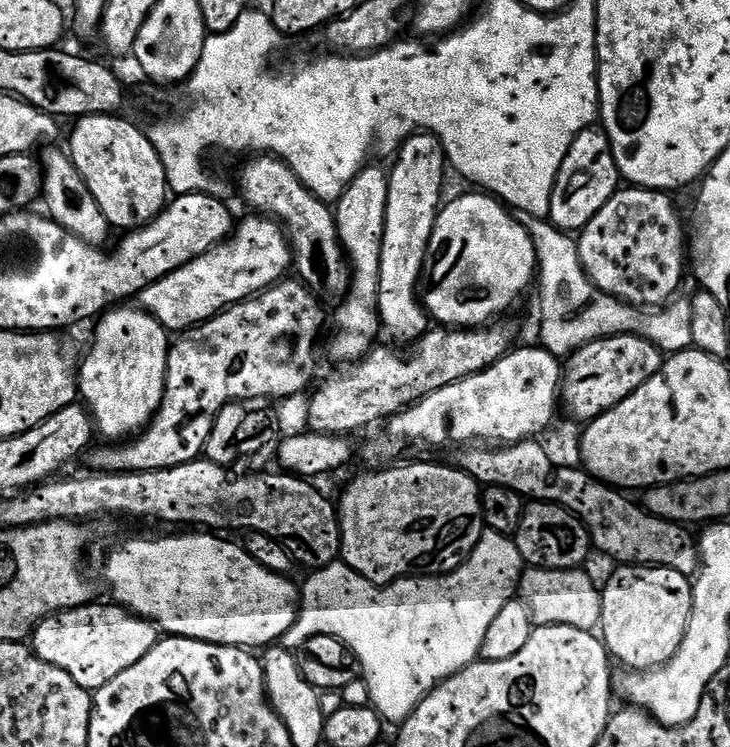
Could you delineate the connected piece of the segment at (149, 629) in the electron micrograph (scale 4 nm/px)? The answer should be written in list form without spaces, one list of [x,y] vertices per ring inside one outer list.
[[[115,602],[108,604],[83,604],[81,608],[71,608],[65,612],[55,612],[52,616],[46,616],[38,625],[30,637],[30,647],[42,662],[50,662],[50,666],[58,666],[58,670],[66,670],[78,686],[82,686],[87,692],[95,694],[106,682],[118,678],[122,670],[130,670],[134,662],[146,658],[146,654],[155,646],[158,639],[158,629],[153,621],[137,616],[135,612]]]

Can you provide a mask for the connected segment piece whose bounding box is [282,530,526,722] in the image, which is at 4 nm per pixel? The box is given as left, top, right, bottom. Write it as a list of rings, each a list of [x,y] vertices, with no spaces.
[[[485,530],[478,546],[470,553],[462,566],[438,576],[417,574],[393,584],[371,584],[362,578],[349,564],[337,562],[324,568],[309,571],[308,581],[300,592],[300,607],[294,626],[282,637],[283,647],[298,650],[315,636],[333,636],[343,642],[360,663],[362,679],[372,689],[371,707],[385,722],[403,722],[414,714],[428,693],[462,669],[477,663],[482,638],[502,606],[517,595],[520,578],[526,565],[515,539],[491,530]]]

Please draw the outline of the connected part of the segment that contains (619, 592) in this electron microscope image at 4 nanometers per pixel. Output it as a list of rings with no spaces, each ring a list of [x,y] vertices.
[[[620,566],[615,569],[617,572],[608,580],[608,585],[603,585],[601,598],[601,620],[599,631],[602,633],[602,639],[605,648],[608,649],[613,661],[621,660],[623,667],[628,670],[638,672],[647,672],[649,668],[660,668],[667,660],[674,658],[676,651],[682,646],[682,638],[686,634],[686,626],[690,622],[692,613],[692,585],[693,581],[689,577],[678,574],[678,570],[669,568],[650,568],[647,566]]]

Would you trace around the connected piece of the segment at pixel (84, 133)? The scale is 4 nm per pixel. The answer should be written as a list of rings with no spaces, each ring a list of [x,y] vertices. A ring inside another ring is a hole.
[[[120,114],[81,116],[72,128],[66,151],[78,174],[90,186],[94,202],[102,206],[102,214],[113,229],[143,228],[164,211],[170,200],[166,170],[158,158],[158,150],[148,140],[143,127],[135,128]]]

